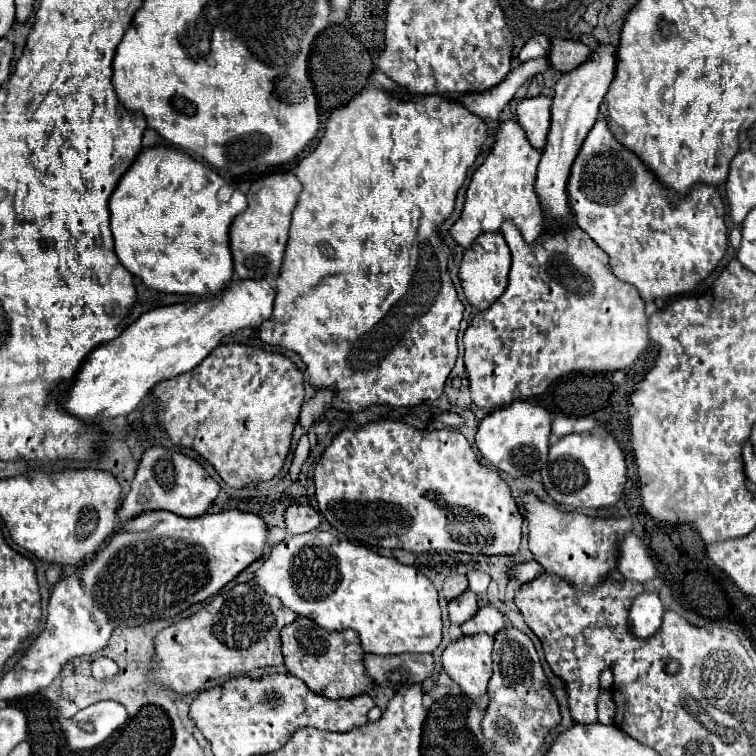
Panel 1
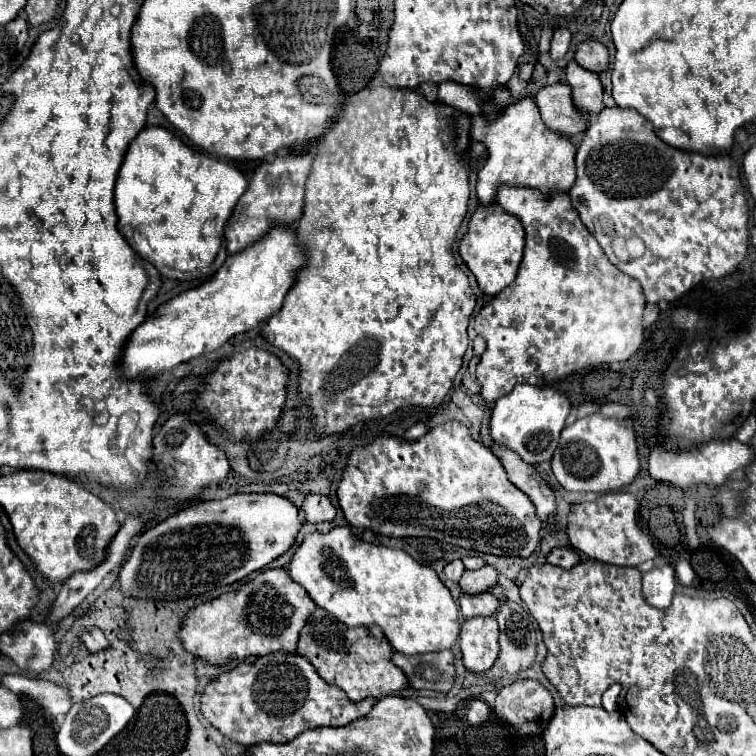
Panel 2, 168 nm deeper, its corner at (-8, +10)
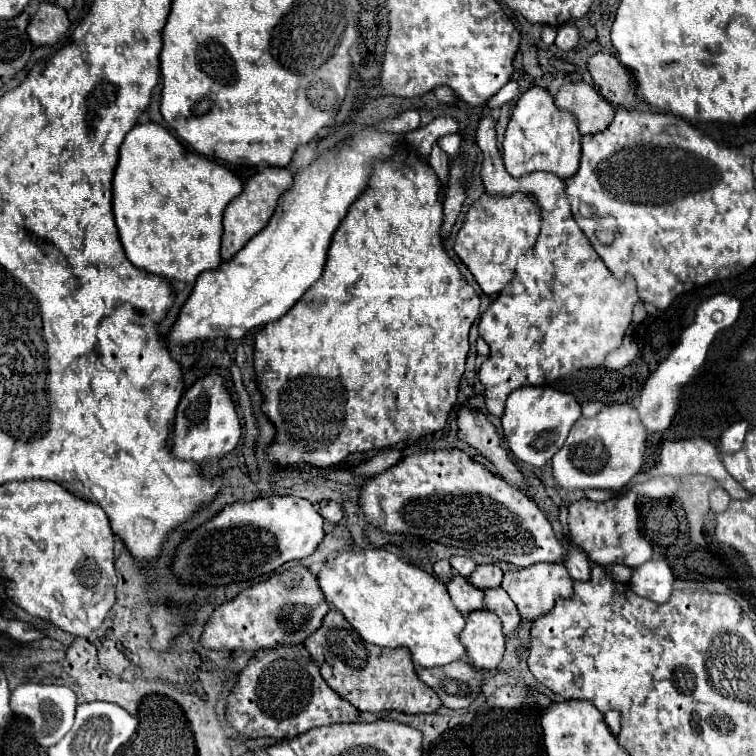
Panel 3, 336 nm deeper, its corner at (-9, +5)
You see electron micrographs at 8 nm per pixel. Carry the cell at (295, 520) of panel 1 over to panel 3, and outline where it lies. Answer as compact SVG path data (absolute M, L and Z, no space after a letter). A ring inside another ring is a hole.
M321 502L319 504L319 514L327 520L327 522L339 522L343 518L343 510L337 502Z

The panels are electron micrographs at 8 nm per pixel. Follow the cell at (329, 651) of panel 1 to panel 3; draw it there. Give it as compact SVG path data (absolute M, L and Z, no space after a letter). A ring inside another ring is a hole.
M329 610L329 614L323 618L323 626L307 636L305 648L319 666L323 680L359 712L401 710L409 714L431 714L441 706L437 694L417 678L407 648L379 648L363 642L339 610Z

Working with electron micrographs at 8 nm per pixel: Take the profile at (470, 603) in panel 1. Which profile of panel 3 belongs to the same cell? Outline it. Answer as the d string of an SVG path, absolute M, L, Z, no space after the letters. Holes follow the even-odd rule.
M483 564L477 566L477 570L469 576L469 582L479 588L479 590L487 590L487 588L499 588L503 580L503 572L497 564Z

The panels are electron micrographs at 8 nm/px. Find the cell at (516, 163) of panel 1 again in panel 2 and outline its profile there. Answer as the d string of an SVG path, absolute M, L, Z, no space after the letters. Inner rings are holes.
M524 97L508 105L496 121L486 121L482 115L472 117L470 139L482 141L488 147L488 161L480 169L476 183L478 201L482 205L496 201L496 187L500 183L538 187L548 193L552 189L568 191L576 181L576 145L568 135L546 129L534 97Z

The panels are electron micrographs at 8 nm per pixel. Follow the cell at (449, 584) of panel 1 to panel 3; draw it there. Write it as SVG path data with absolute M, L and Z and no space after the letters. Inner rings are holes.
M439 560L439 562L435 562L433 570L435 570L435 574L439 576L439 580L443 580L443 582L447 582L447 580L453 578L453 568L451 568L449 560Z

